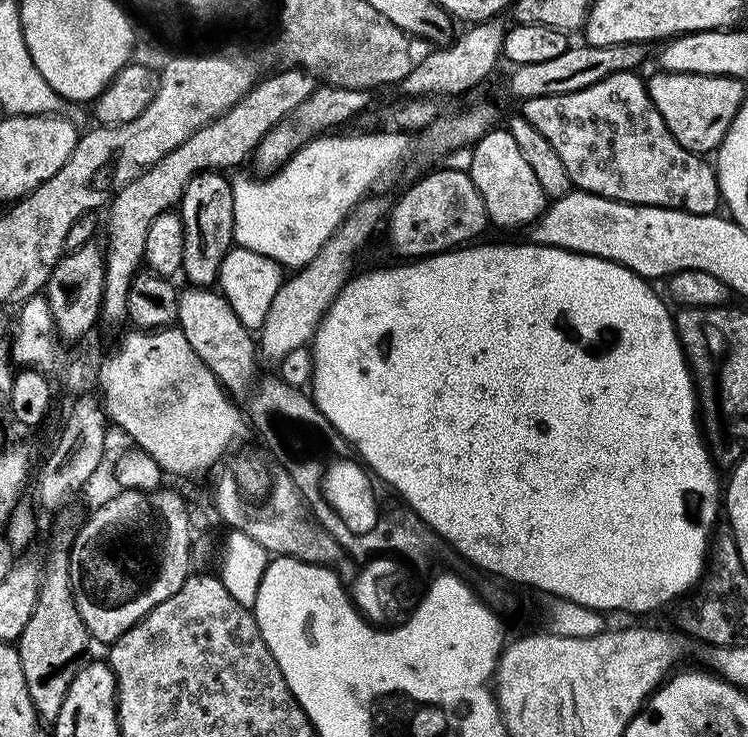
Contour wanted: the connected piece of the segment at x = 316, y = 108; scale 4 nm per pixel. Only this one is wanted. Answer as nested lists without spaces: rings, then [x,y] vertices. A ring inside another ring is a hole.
[[[321,83],[314,90],[314,94],[310,94],[310,98],[306,98],[306,102],[298,106],[298,110],[294,110],[282,122],[274,125],[256,147],[254,161],[256,160],[257,166],[261,168],[261,173],[276,172],[300,148],[320,136],[331,133],[335,124],[344,124],[347,120],[354,119],[367,106],[368,96],[370,92],[367,88],[339,88],[337,84]]]

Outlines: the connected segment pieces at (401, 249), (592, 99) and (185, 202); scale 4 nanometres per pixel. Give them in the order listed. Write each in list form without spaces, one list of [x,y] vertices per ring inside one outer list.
[[[442,166],[437,172],[428,172],[421,180],[414,181],[397,198],[396,205],[393,208],[391,205],[386,216],[386,229],[388,228],[388,240],[397,257],[406,258],[410,240],[412,258],[423,258],[436,256],[439,252],[450,252],[483,237],[480,235],[490,228],[486,202],[482,202],[478,186],[474,186],[474,182],[465,179],[465,176],[466,172],[462,169]]]
[[[635,71],[610,74],[586,90],[574,90],[570,94],[554,94],[523,101],[522,114],[554,146],[554,154],[562,158],[569,181],[581,192],[592,192],[611,200],[627,204],[645,204],[655,208],[677,208],[703,216],[713,215],[721,207],[720,187],[716,170],[703,155],[682,147],[670,134],[662,114],[654,106],[648,93],[645,77]]]
[[[220,170],[199,172],[194,178],[190,178],[178,205],[178,215],[184,227],[184,267],[182,276],[188,279],[187,283],[189,285],[198,288],[215,285],[220,278],[222,258],[234,247],[234,194],[232,193],[231,179]]]

